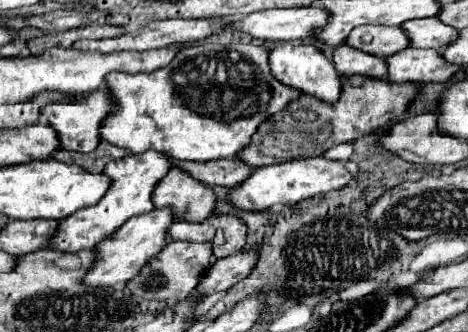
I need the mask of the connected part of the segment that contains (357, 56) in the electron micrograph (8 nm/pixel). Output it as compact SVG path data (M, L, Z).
M340 45L332 55L336 69L340 69L342 75L372 75L372 77L384 77L388 73L386 59L364 53L350 45Z

